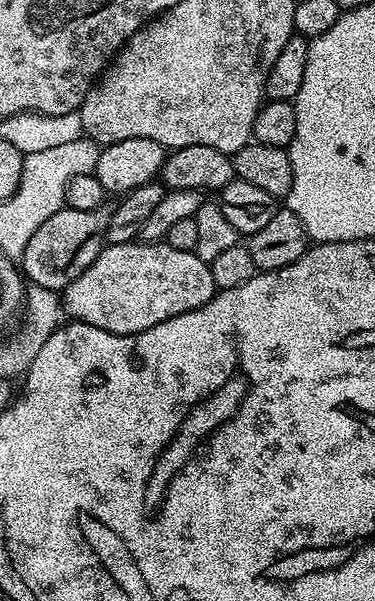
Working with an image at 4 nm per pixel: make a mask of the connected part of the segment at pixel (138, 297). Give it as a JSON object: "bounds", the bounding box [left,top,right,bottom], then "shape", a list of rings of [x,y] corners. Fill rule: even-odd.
{"bounds":[63,240,217,334],"shape":[[[134,240],[106,245],[94,262],[63,291],[63,310],[70,319],[103,328],[112,334],[138,334],[147,328],[155,328],[155,324],[163,324],[163,320],[171,316],[203,308],[217,291],[209,263],[199,260],[196,252],[179,252],[179,248],[171,248],[164,241]]]}

